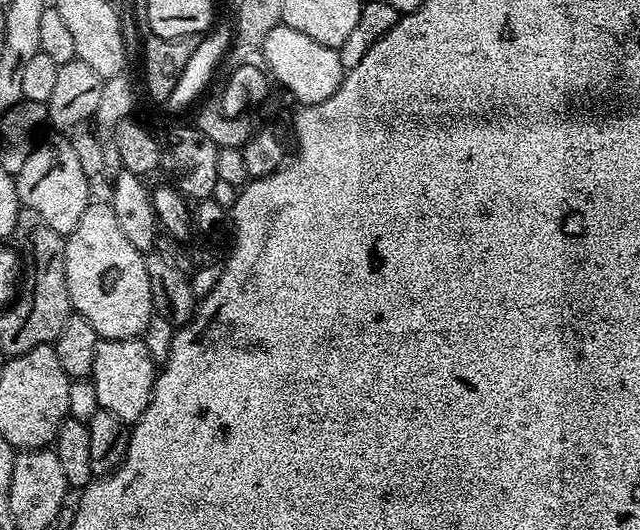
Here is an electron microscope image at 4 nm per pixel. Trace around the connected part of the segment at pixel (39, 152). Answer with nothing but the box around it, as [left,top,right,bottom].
[16,135,91,235]

